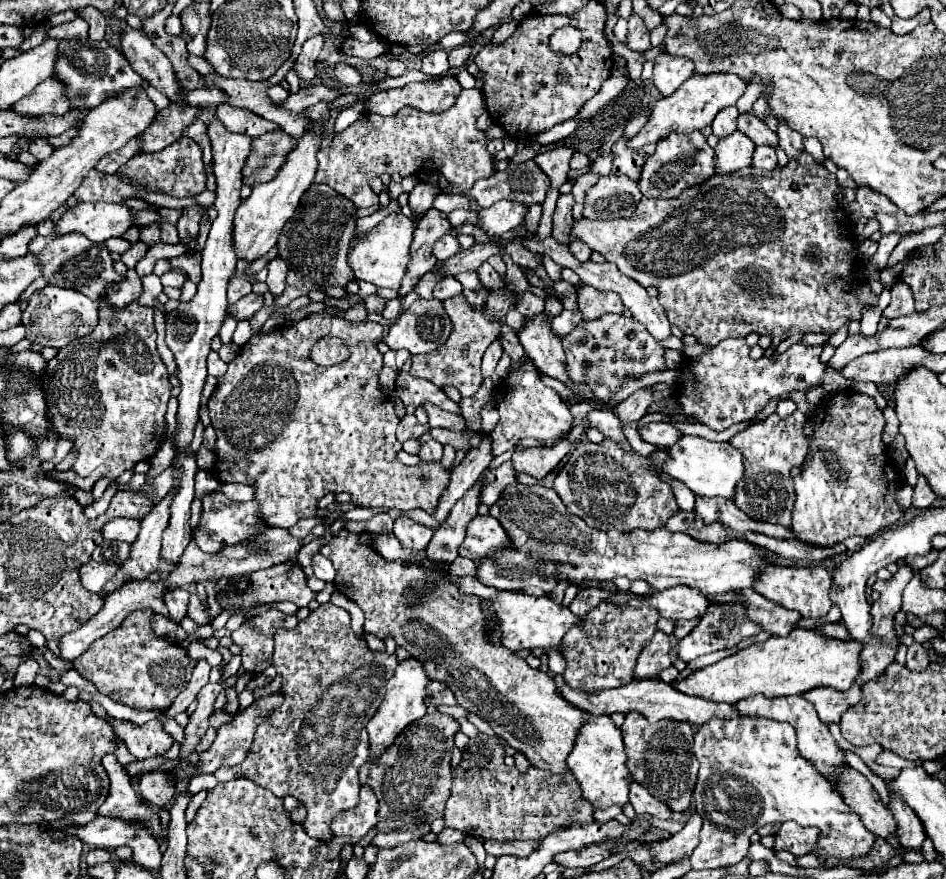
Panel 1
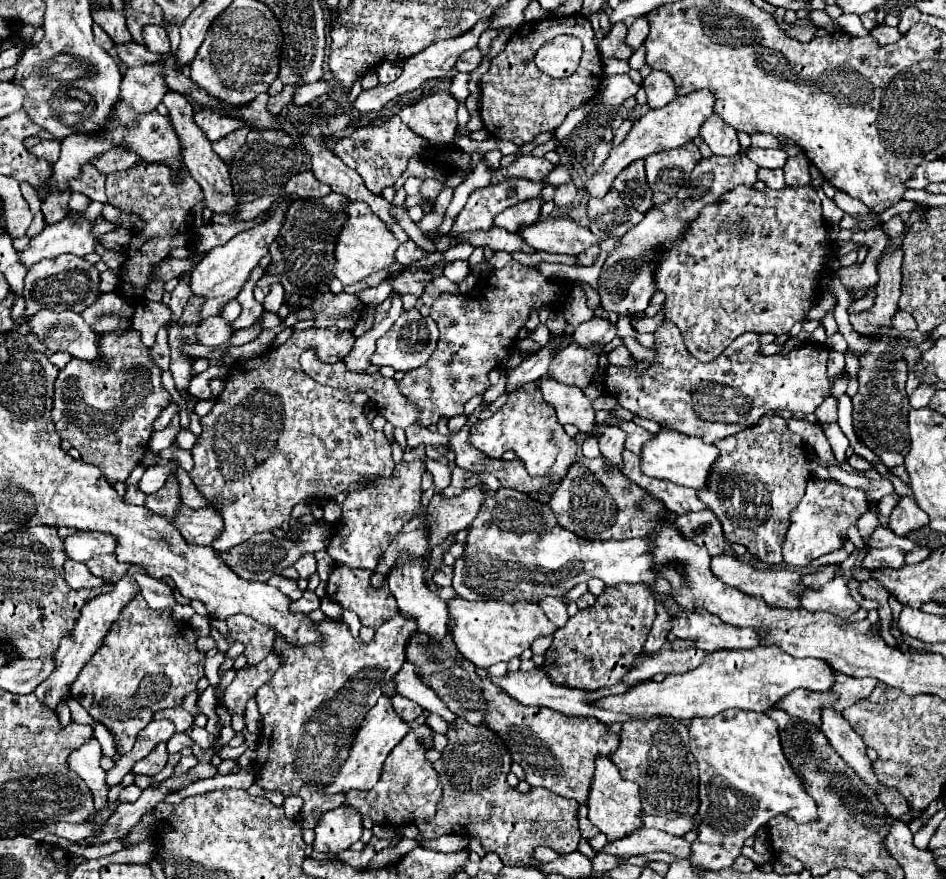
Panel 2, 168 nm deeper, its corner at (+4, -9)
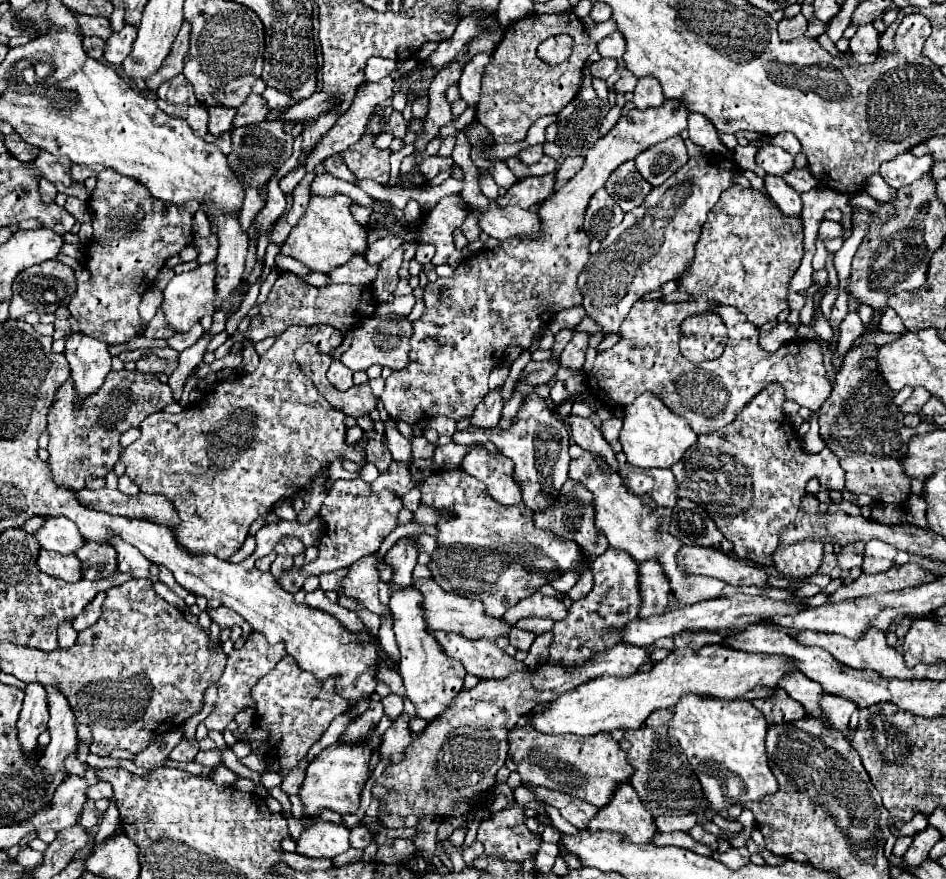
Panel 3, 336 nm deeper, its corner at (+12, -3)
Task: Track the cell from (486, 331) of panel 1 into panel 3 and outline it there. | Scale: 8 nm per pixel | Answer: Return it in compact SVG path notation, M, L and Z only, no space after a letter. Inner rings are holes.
M665 101L661 107L653 109L631 109L629 113L621 115L617 125L603 135L585 157L585 165L581 171L565 183L565 187L557 189L551 197L547 197L537 215L541 221L541 235L537 239L529 239L527 235L521 235L513 241L513 237L501 241L489 251L481 251L477 255L471 255L463 259L453 277L439 277L435 283L429 283L425 287L425 311L421 319L413 323L413 337L409 339L411 351L409 351L409 365L401 371L393 371L385 379L385 391L381 395L385 411L395 421L405 421L409 425L431 419L431 417L451 417L455 421L461 421L463 417L471 417L475 407L483 401L483 397L489 393L487 379L493 367L501 361L503 353L509 345L517 345L521 349L527 349L535 339L541 339L547 321L563 309L581 305L581 291L577 289L577 275L581 273L583 265L589 261L591 253L587 251L589 237L583 231L583 215L587 209L589 199L597 189L605 185L609 175L625 161L635 159L641 151L649 149L651 145L665 141L673 135L679 135L683 129L687 129L687 109L683 109L677 101Z

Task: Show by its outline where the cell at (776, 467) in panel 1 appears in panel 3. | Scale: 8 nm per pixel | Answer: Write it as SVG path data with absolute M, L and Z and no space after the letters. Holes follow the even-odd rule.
M777 383L767 385L749 401L749 405L745 405L733 423L729 423L725 429L719 429L717 433L699 435L697 443L689 447L683 453L681 461L671 467L677 481L677 495L701 505L711 515L715 525L723 531L723 535L735 545L735 555L757 565L773 563L771 557L779 545L779 531L795 521L809 479L817 477L823 487L839 493L845 491L845 471L841 469L837 455L829 453L829 449L823 449L819 455L803 453L791 421L783 413L783 401L785 389Z

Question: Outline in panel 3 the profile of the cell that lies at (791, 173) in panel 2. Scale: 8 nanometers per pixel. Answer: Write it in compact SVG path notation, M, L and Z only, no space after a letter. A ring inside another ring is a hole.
M791 169L789 173L785 173L783 179L797 193L805 193L805 191L811 191L813 187L817 187L817 179L809 173L809 169Z

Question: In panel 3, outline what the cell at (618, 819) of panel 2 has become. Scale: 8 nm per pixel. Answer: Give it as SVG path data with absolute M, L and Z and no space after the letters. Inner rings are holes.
M625 783L613 795L613 801L605 805L587 825L589 829L619 829L625 841L647 845L659 833L655 827L655 817L643 807L635 789Z

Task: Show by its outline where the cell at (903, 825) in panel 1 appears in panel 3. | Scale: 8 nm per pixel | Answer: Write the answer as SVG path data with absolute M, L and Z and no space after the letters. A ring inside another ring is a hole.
M787 671L785 677L781 677L781 681L777 683L777 687L787 691L787 695L793 697L795 701L799 701L809 715L825 719L819 707L819 699L823 695L821 685L815 685L813 681L809 681L801 671Z

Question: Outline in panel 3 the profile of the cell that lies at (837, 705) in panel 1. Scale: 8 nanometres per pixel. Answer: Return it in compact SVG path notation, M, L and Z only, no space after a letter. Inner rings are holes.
M775 691L773 697L769 699L755 699L753 705L765 713L767 725L779 725L779 723L789 723L789 721L797 721L801 717L805 717L805 709L801 707L801 703L793 701L785 691Z

